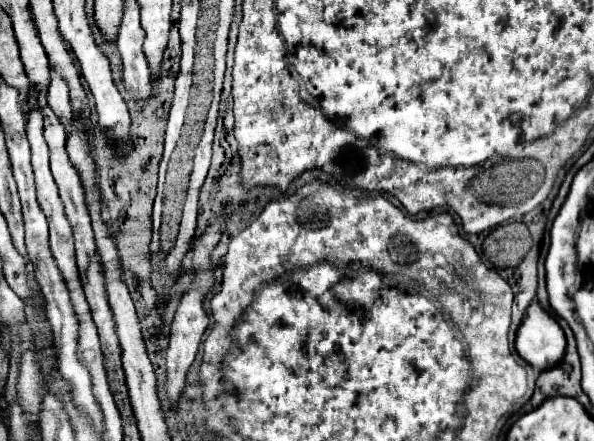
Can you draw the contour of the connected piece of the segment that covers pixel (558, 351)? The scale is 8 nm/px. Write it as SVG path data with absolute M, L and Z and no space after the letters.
M534 299L516 331L516 351L532 367L548 369L564 357L566 337L558 321Z

